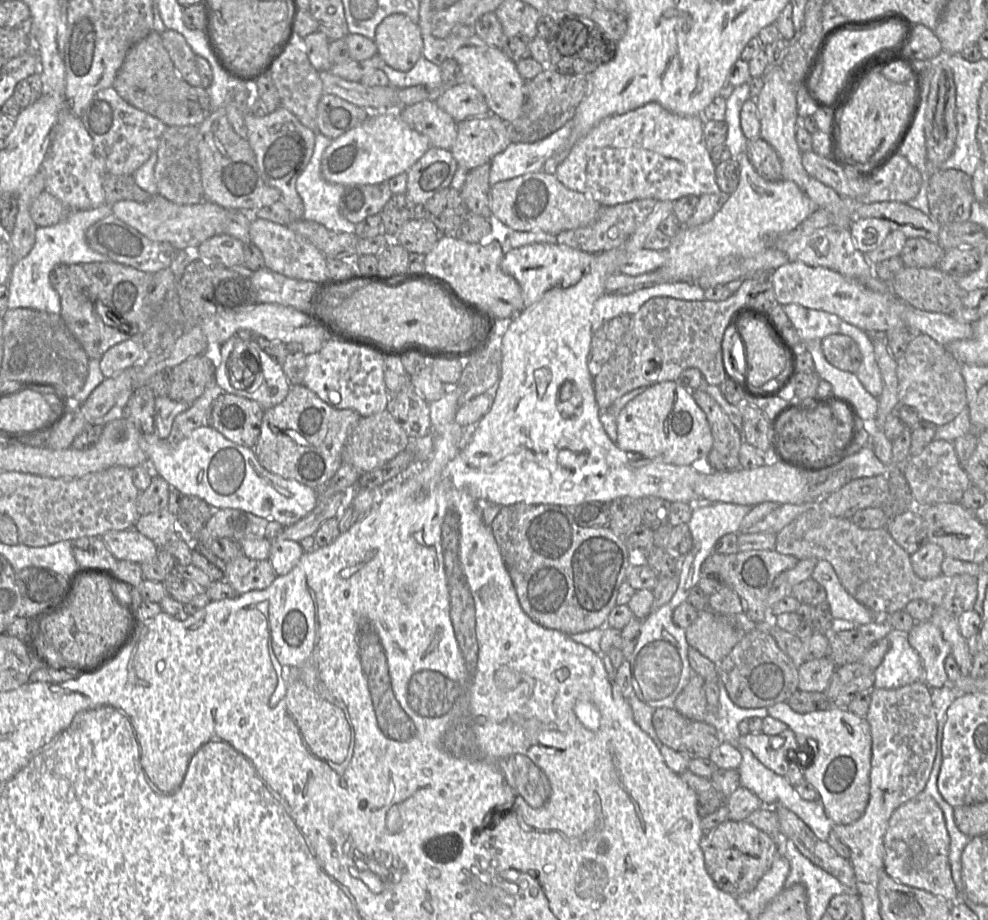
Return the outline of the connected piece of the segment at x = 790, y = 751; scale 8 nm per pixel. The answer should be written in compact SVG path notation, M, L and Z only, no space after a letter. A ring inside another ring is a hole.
M790 729L777 735L740 735L739 744L751 750L765 767L780 776L787 775L794 752L799 748L796 735Z

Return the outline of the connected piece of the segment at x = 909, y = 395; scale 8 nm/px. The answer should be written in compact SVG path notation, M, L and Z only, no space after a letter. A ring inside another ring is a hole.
M914 333L904 354L897 360L900 404L914 407L920 418L937 426L949 423L968 405L961 363L927 334Z

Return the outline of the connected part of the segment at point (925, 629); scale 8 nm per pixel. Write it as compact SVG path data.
M932 620L919 621L907 633L907 637L922 661L924 682L931 689L947 685L944 660L950 655L950 647L939 627Z

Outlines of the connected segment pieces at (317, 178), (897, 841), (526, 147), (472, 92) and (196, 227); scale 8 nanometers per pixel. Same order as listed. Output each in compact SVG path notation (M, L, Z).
M317 132L312 157L305 170L296 181L296 190L304 204L303 219L315 221L332 231L355 233L356 225L345 219L339 212L339 203L344 192L341 184L330 183L321 173L321 159L325 149L330 145L331 139Z
M922 791L900 805L891 815L884 835L884 871L901 884L928 891L953 904L959 893L949 863L950 837L943 811Z
M572 119L548 137L534 143L510 143L491 160L490 186L531 172L543 171L544 163L569 138Z
M466 81L444 88L435 102L456 122L490 114L483 94Z
M159 194L151 195L147 202L139 203L131 200L120 200L112 204L111 206L112 214L128 224L129 226L135 228L142 235L147 237L149 240L156 242L168 242L174 248L178 250L183 250L187 247L198 247L207 239L223 234L225 230L225 223L228 217L228 211L238 211L238 210L227 210L215 203L208 200L204 200L199 204L193 205L179 205L175 204Z

